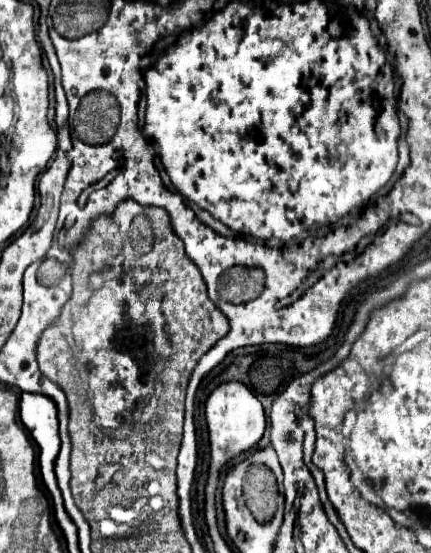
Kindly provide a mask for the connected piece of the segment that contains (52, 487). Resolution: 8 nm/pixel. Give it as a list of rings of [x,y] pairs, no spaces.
[[[22,393],[20,397],[20,421],[36,441],[40,455],[38,467],[40,477],[50,491],[50,495],[60,493],[56,485],[56,475],[52,471],[52,463],[56,461],[56,451],[60,451],[58,439],[58,419],[56,419],[56,405],[46,395],[28,395]]]

